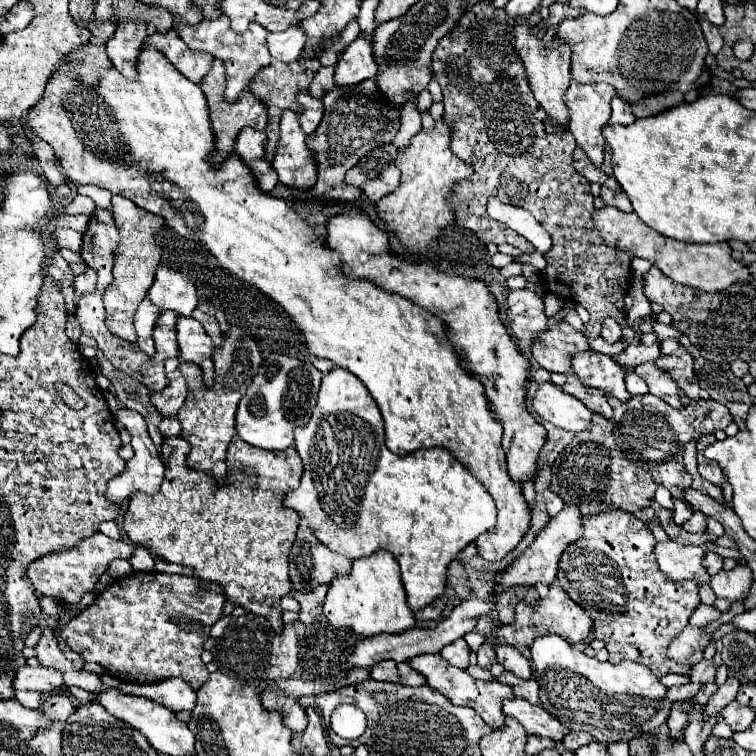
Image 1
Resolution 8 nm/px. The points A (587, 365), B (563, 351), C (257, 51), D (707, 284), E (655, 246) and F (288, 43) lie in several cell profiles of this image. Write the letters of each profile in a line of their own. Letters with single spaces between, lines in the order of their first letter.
A
B
C
D E
F

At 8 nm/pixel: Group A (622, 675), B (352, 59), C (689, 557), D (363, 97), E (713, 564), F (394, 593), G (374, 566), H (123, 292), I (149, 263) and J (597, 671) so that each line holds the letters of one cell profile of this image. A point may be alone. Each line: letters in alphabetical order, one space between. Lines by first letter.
A J
B
C
D
E
F G
H I

